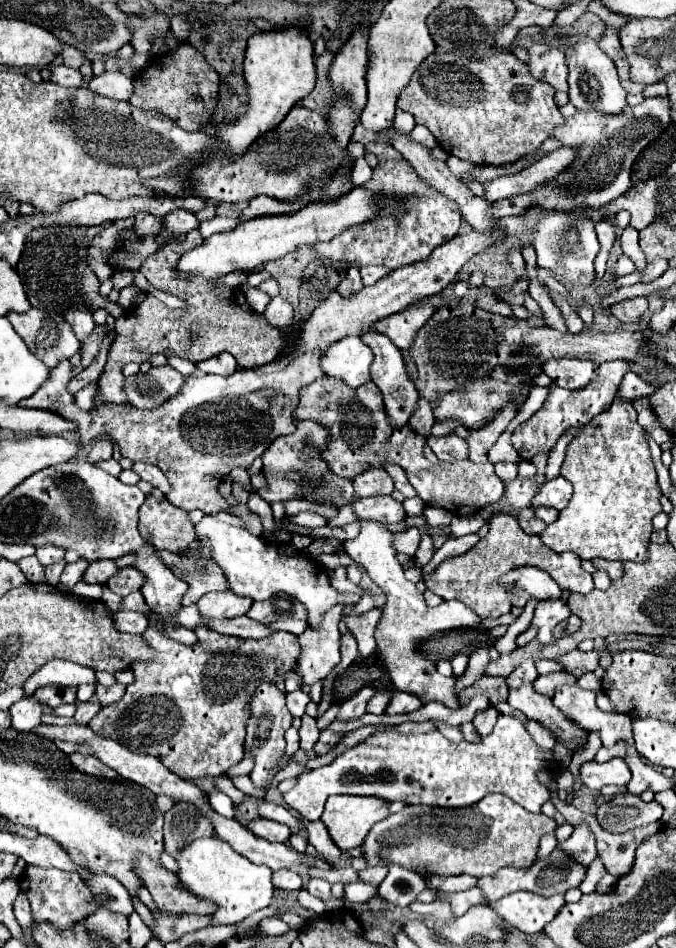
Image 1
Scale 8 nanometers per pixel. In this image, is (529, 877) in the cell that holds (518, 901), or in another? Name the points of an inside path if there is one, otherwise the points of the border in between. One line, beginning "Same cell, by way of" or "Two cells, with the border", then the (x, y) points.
Two cells, with the border (490, 904), (512, 892), (533, 892), (543, 897), (565, 893)

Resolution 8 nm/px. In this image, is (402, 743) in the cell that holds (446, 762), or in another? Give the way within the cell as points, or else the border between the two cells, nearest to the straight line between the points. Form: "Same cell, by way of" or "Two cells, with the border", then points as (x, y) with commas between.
Same cell, by way of (415, 755), (411, 747)

